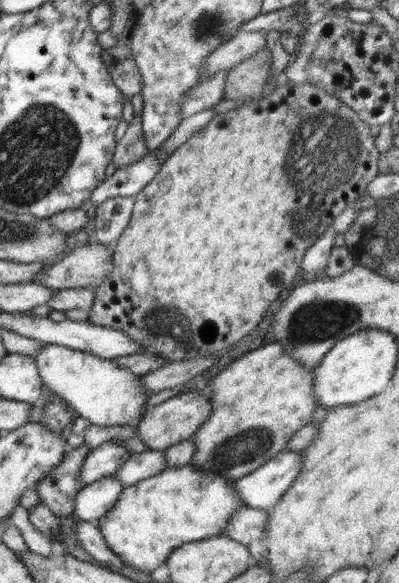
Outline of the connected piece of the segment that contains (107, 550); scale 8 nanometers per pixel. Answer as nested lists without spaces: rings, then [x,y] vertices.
[[[80,520],[75,534],[82,544],[83,550],[102,563],[118,563],[120,567],[127,567],[120,563],[118,554],[105,542],[101,531],[88,521]]]

